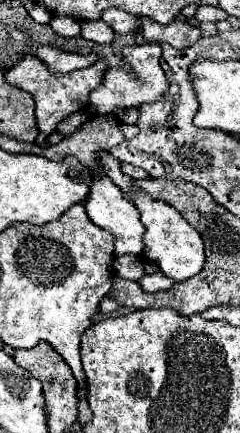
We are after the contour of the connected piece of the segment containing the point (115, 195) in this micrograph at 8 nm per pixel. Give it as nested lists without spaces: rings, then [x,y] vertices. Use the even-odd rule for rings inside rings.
[[[96,177],[90,185],[90,193],[86,197],[86,213],[88,217],[102,229],[106,229],[108,233],[114,235],[114,245],[116,245],[116,255],[122,253],[132,253],[132,255],[140,255],[144,249],[142,243],[142,235],[144,235],[144,225],[140,223],[140,213],[136,209],[136,205],[126,199],[122,195],[122,191],[108,179],[108,177]]]

